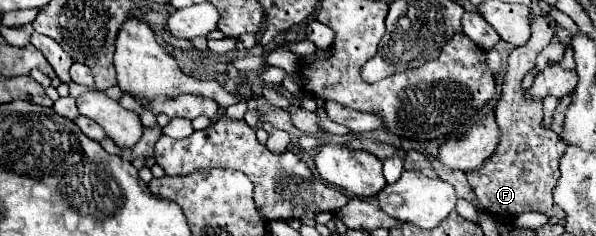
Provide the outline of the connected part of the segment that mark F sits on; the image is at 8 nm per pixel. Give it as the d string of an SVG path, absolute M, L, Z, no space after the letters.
M544 16L534 18L530 40L516 48L508 56L508 70L502 86L502 96L496 106L496 122L504 122L500 144L494 154L476 170L466 172L466 178L478 198L478 206L512 220L520 212L542 212L546 216L564 216L564 210L554 202L552 190L560 178L560 158L566 152L566 144L556 132L542 126L542 100L528 98L522 88L522 78L534 66L536 54L550 44L554 36L554 20Z

